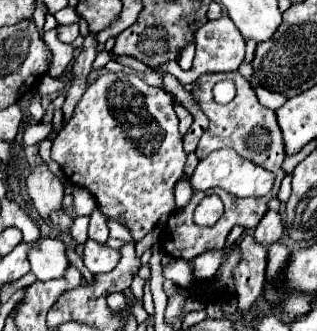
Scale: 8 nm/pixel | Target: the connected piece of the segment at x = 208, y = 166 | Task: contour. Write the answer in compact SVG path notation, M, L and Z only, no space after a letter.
M220 149L220 151L210 153L206 159L202 159L198 163L194 175L190 177L190 183L192 183L194 191L208 191L212 187L222 187L236 197L262 197L262 195L268 195L272 191L274 173L266 171L264 167L260 167L256 163L242 159L232 149Z

